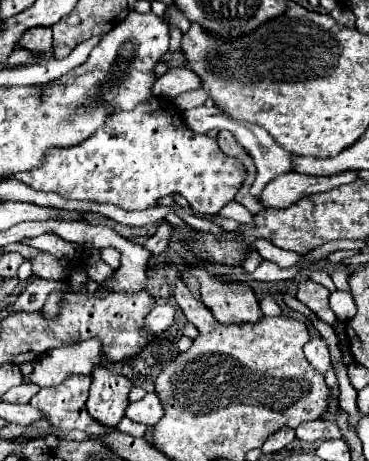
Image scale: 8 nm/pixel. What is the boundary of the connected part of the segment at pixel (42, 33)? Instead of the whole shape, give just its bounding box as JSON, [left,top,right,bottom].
[21,27,53,53]

